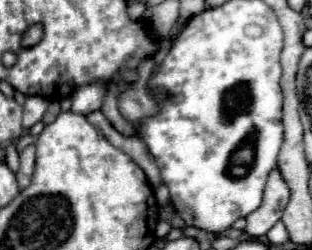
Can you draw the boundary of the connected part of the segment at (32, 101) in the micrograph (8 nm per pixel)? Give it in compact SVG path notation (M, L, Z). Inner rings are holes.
M28 96L26 102L24 102L22 124L30 126L30 124L40 122L42 116L44 116L44 112L46 112L46 108L48 108L48 102L42 96Z

